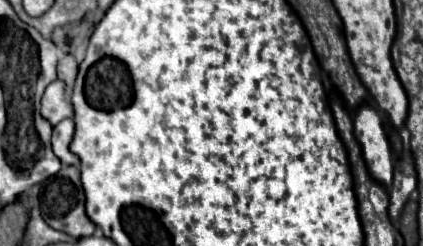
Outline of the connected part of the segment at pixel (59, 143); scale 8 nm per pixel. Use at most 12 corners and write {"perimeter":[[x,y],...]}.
{"perimeter":[[73,120],[53,128],[53,152],[63,164],[79,164],[71,154]]}

